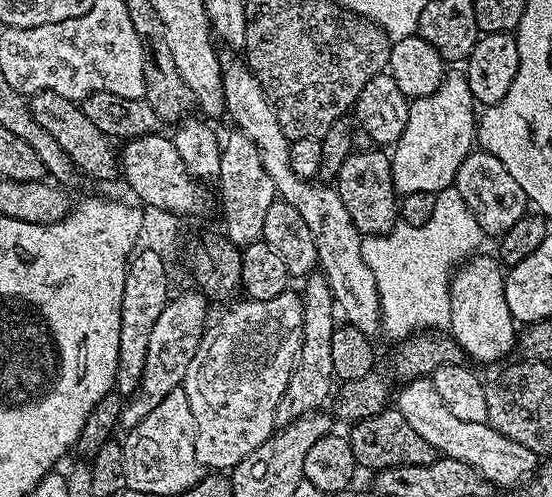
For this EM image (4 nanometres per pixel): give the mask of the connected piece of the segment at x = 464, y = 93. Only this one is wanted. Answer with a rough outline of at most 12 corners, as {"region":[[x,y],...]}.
{"region":[[447,72],[415,97],[394,153],[394,192],[453,186],[475,148],[476,102]]}

